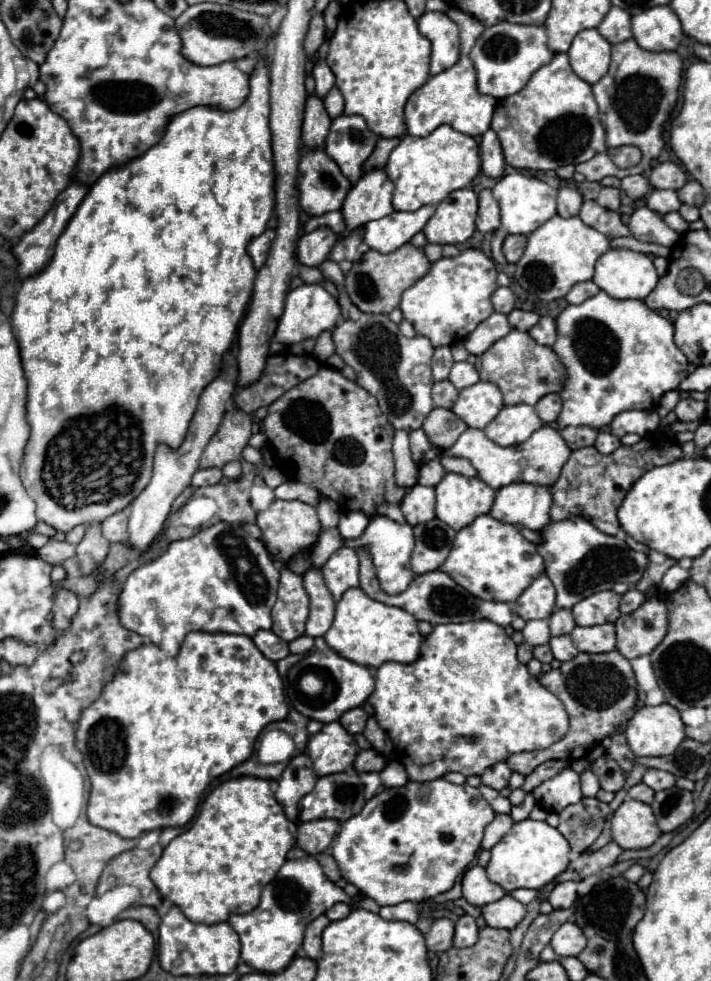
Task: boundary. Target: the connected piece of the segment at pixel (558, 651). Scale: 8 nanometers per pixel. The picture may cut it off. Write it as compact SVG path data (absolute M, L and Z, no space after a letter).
M562 635L562 637L552 637L550 639L550 647L552 647L552 653L558 661L570 661L578 655L578 649L574 647L572 639Z

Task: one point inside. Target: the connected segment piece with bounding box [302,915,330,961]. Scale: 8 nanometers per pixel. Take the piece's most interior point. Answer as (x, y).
(312, 946)

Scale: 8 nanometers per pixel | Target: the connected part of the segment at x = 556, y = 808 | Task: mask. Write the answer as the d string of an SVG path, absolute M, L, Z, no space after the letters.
M564 769L556 777L544 781L532 791L534 799L546 809L548 813L560 813L564 807L574 805L582 799L580 791L580 775L572 769Z

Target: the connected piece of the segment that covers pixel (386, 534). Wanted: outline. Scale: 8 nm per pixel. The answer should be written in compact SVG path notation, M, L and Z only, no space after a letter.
M374 517L374 519L370 519L370 525L358 539L346 539L344 546L368 551L368 555L376 567L376 577L380 581L380 587L388 595L402 593L414 579L414 573L410 571L410 553L414 549L414 533L412 533L410 525L400 525L388 517L386 519Z

